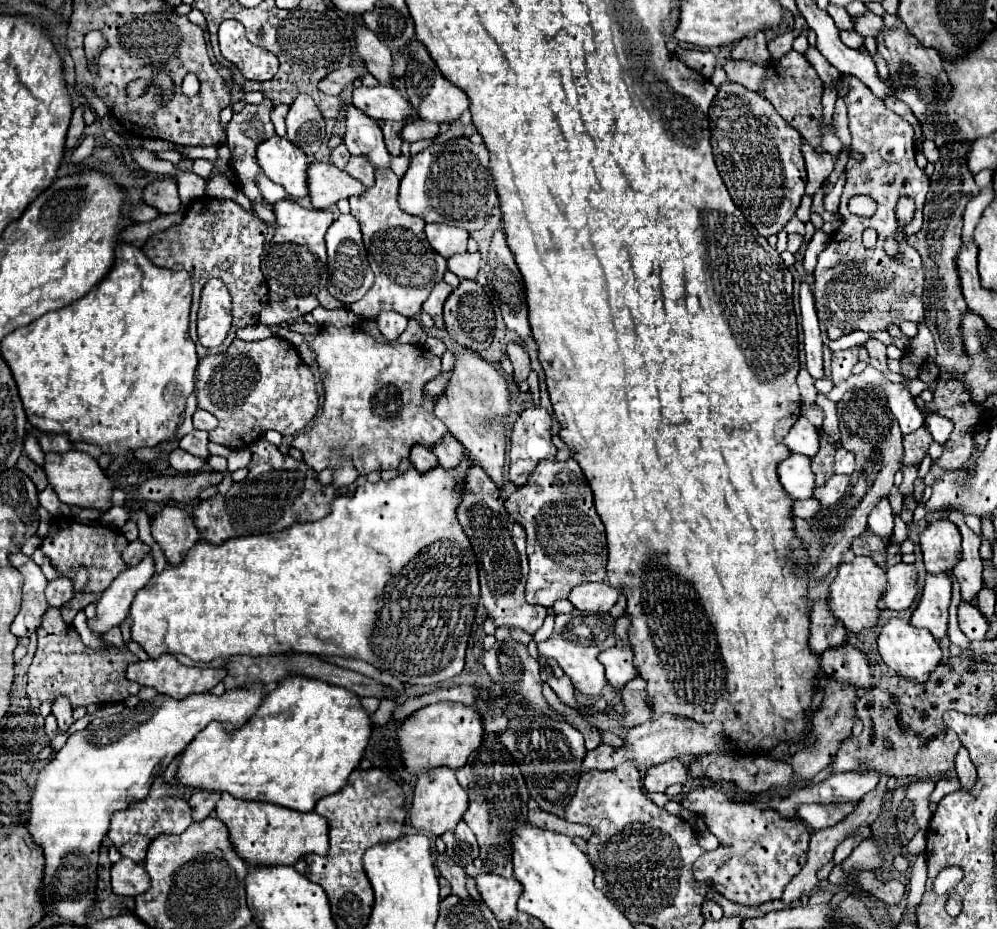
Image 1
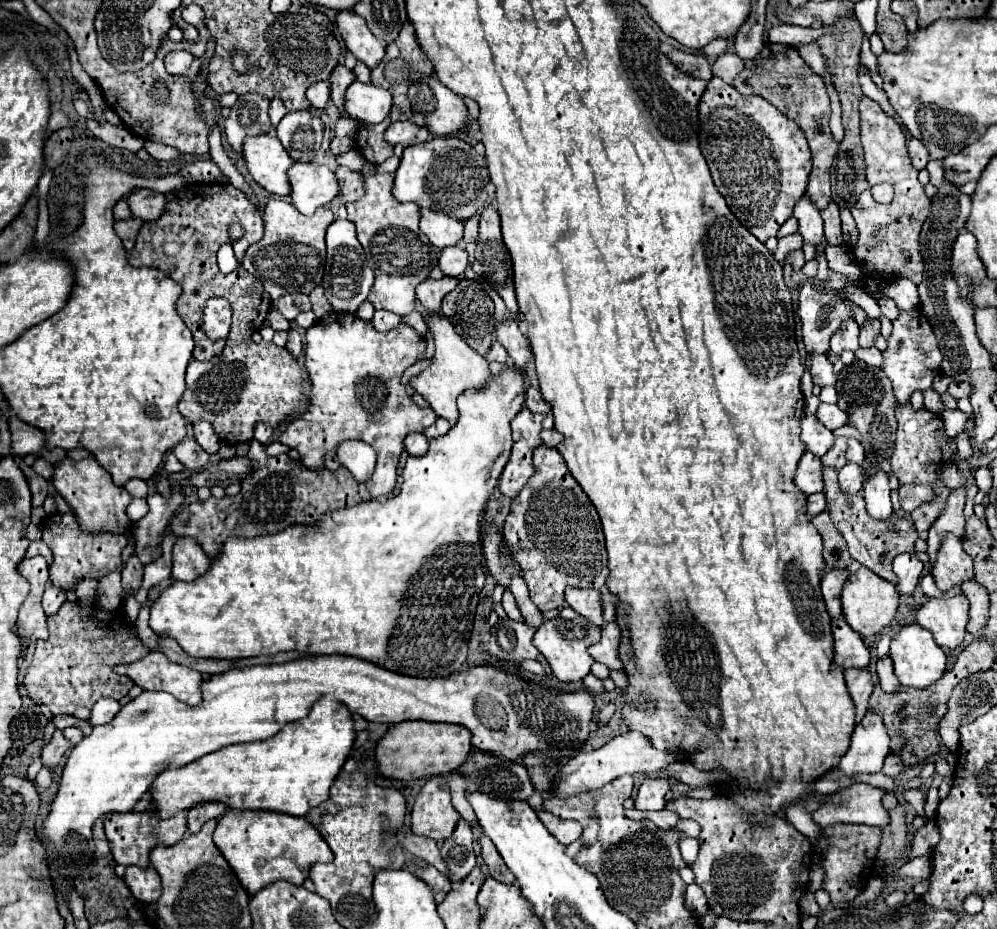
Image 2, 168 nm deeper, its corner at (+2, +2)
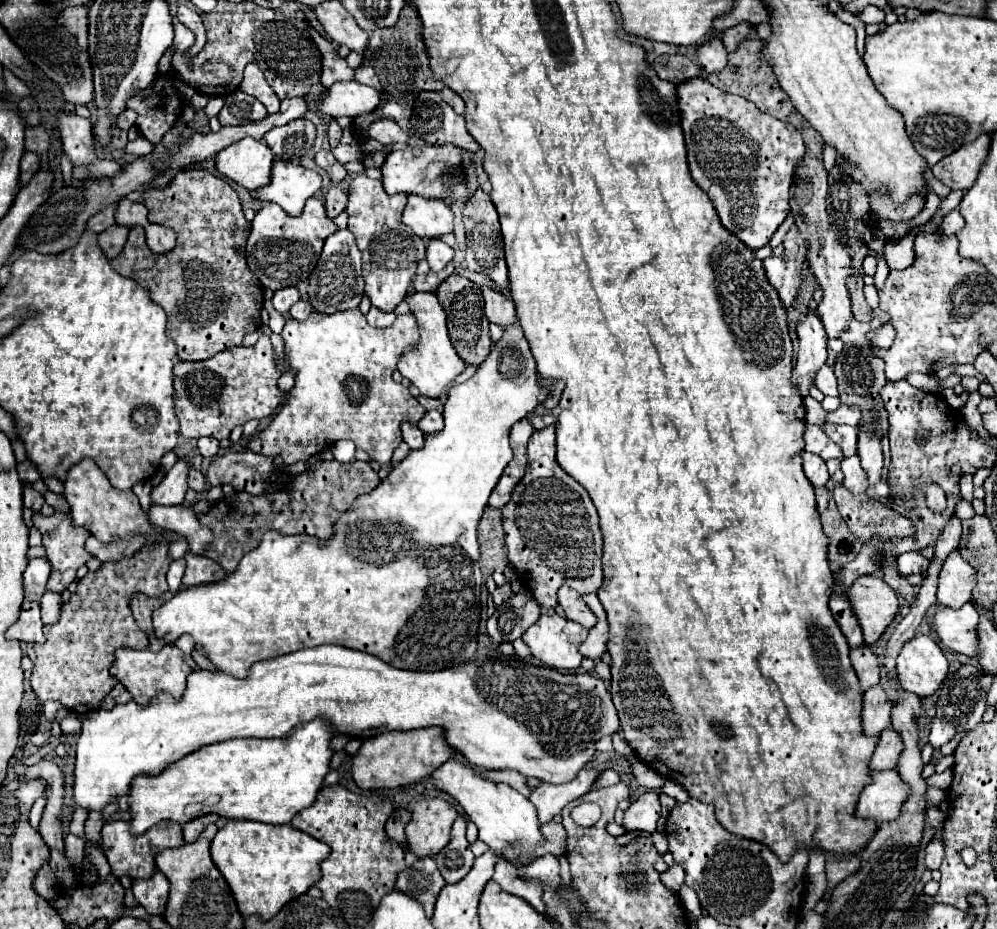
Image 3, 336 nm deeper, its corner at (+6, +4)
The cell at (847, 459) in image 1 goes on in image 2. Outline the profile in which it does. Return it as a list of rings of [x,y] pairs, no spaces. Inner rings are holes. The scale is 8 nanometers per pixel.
[[[849,438],[845,458],[847,458],[847,462],[853,462],[853,464],[863,464],[863,460],[865,460],[863,446],[861,446],[861,444],[859,444],[855,438]]]

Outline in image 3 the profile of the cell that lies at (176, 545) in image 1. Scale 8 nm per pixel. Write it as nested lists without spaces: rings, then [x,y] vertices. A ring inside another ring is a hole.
[[[187,552],[185,560],[187,560],[187,568],[185,568],[185,576],[183,576],[185,586],[219,582],[219,578],[225,576],[225,570],[217,562],[213,562],[211,558],[195,556],[195,554]]]

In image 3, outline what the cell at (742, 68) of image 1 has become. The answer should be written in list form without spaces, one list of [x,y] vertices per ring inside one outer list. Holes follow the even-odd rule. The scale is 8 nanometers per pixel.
[[[709,38],[707,42],[703,42],[697,48],[697,60],[699,60],[705,74],[713,74],[713,72],[719,72],[725,68],[727,50],[719,38]]]

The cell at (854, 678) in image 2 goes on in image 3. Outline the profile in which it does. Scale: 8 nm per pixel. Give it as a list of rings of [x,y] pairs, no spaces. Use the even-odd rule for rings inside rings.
[[[867,644],[859,646],[857,650],[851,650],[851,664],[859,676],[863,690],[869,690],[871,686],[879,684],[879,674],[881,674],[879,660]]]

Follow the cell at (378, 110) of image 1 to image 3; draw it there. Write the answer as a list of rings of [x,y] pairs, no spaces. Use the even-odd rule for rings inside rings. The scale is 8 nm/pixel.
[[[355,80],[337,82],[329,90],[323,92],[319,100],[319,112],[331,118],[341,116],[361,116],[365,112],[373,112],[379,106],[379,92],[371,86],[363,86]]]

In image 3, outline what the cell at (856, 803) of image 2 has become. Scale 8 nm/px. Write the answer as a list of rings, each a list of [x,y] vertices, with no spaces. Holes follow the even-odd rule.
[[[897,770],[873,772],[873,782],[865,786],[857,804],[857,816],[875,822],[895,820],[903,802],[909,798],[909,786],[901,780]]]

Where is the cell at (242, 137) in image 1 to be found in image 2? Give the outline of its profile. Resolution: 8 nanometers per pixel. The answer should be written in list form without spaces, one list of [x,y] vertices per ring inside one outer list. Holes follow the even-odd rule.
[[[259,94],[239,96],[235,106],[231,106],[231,114],[225,120],[225,134],[237,154],[243,154],[245,136],[259,136],[271,130],[267,110],[269,100]]]

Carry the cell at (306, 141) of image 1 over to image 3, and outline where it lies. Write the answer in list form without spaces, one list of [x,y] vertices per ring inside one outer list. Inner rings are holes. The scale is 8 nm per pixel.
[[[293,120],[285,126],[273,128],[265,134],[265,142],[271,152],[287,162],[299,162],[299,158],[313,148],[315,126],[309,120]]]

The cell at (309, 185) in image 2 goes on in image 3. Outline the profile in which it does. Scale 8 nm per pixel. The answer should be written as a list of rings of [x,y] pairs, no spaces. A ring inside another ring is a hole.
[[[275,160],[273,168],[271,168],[271,182],[261,190],[253,190],[251,198],[279,204],[287,214],[297,216],[297,214],[301,214],[307,198],[315,196],[319,190],[321,190],[321,176],[315,170],[307,170],[307,168],[303,168],[299,164],[293,164],[293,162]]]

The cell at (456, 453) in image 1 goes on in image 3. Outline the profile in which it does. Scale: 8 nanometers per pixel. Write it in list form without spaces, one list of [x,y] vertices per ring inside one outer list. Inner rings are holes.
[[[427,410],[425,416],[419,420],[417,424],[425,434],[431,434],[431,432],[439,432],[443,428],[443,414],[439,410]]]

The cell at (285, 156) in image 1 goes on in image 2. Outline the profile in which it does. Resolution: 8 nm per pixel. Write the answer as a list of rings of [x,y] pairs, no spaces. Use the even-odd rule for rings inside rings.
[[[263,134],[257,138],[245,138],[243,158],[253,180],[261,184],[269,194],[289,194],[287,170],[293,166],[293,160],[275,136]]]

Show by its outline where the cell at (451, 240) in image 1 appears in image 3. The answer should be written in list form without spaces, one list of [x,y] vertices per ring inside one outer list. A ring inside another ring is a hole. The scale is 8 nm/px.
[[[417,194],[409,196],[403,222],[423,240],[453,232],[453,212],[439,198],[421,198]]]

